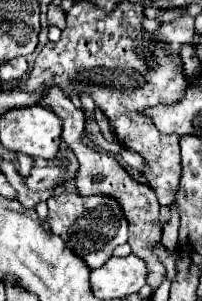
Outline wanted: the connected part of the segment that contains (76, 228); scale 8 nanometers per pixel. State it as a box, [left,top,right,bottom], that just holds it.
[48,194,128,268]

